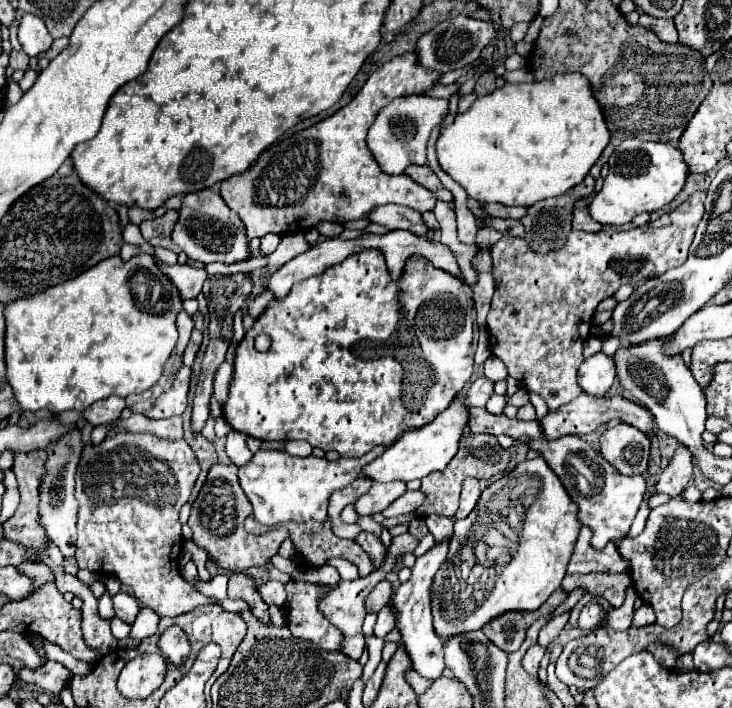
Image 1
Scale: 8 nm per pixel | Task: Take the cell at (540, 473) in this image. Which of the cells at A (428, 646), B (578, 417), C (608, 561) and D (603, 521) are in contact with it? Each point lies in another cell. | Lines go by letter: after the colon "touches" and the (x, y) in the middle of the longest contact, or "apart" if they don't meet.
A: touches (431, 591)
B: apart
C: touches (573, 549)
D: touches (564, 488)

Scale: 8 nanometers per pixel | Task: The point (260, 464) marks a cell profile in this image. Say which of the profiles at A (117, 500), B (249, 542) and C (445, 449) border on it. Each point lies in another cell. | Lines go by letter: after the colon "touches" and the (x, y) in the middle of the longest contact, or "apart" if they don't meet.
A: apart
B: touches (243, 491)
C: touches (372, 459)

